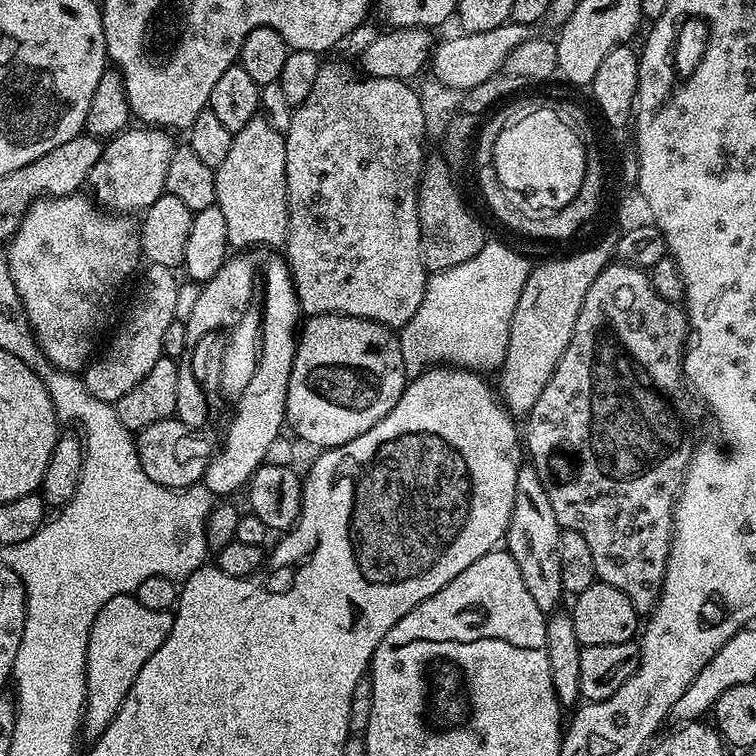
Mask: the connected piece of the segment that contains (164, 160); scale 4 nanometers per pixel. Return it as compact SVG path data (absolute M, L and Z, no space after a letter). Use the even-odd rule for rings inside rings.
M151 126L134 128L119 132L104 144L104 154L87 179L96 194L95 203L116 214L139 213L165 195L166 170L170 170L170 158L174 158L178 147L177 141L172 141L171 131Z

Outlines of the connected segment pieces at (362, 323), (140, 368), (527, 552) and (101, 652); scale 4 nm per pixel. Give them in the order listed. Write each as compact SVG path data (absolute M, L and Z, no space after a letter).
M327 312L318 318L308 318L303 321L302 327L298 332L296 342L296 353L294 362L290 370L290 382L288 383L288 393L286 394L286 424L290 429L293 428L304 440L320 440L319 447L336 448L346 440L358 438L360 432L365 432L369 424L377 424L386 414L390 414L392 405L402 391L402 369L400 367L400 341L394 335L393 329L377 326L373 320L357 320L355 318L345 318L339 316L337 312Z
M148 264L143 272L144 281L140 284L140 293L137 294L124 325L117 330L108 349L89 360L87 368L82 372L87 392L110 405L115 405L122 394L130 394L130 390L134 390L134 386L138 386L138 382L142 382L146 374L150 374L154 362L158 362L158 358L164 355L162 334L166 334L170 322L178 318L176 307L180 304L180 288L176 285L177 273L157 264Z
M531 466L520 467L514 494L514 510L506 537L506 550L512 555L514 562L518 562L518 570L522 570L522 582L526 582L526 590L530 590L530 598L534 598L538 610L545 614L557 611L561 607L560 596L565 595L558 566L558 538L561 531L560 523L554 518L550 498L546 498L542 478L538 478Z
M132 594L110 598L110 602L98 610L86 650L83 739L95 742L106 730L114 714L118 714L130 686L134 686L134 678L138 678L138 670L142 670L142 666L150 662L150 654L154 654L154 650L166 642L172 629L172 617L171 611L146 610L146 606L142 606L142 602L138 602Z

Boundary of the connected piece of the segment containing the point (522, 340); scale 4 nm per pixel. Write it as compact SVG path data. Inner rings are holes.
M611 243L600 244L597 248L588 248L585 252L564 256L561 260L548 260L537 268L535 265L529 271L526 286L522 286L522 294L518 298L518 306L514 306L514 318L510 322L510 338L506 346L504 365L498 369L498 377L500 376L498 396L513 417L524 418L530 410L534 410L534 402L538 402L542 390L546 390L546 382L550 382L566 346L570 346L570 334L574 334L574 322L578 322L578 310L582 310L582 302L586 302L586 290L590 290L594 278L598 278L598 274L609 264L613 252Z

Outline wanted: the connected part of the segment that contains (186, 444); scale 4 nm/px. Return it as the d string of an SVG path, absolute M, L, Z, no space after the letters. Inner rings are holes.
M178 418L163 420L162 422L154 422L154 426L146 426L141 432L135 433L136 453L142 462L142 470L146 470L147 476L153 482L158 482L167 488L183 490L199 485L204 478L206 466L212 461L214 455L214 444L207 440L197 429L190 428L182 423Z

